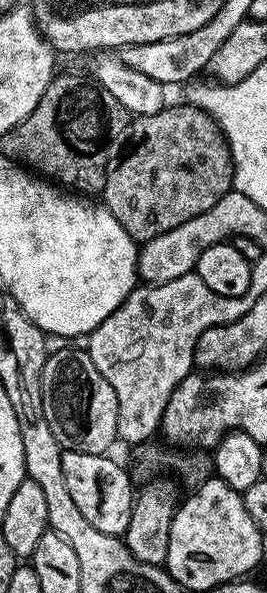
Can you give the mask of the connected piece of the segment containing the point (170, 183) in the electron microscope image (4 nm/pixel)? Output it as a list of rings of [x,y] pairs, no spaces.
[[[165,105],[158,113],[135,116],[118,154],[108,164],[103,206],[137,241],[178,229],[233,190],[232,154],[219,125],[202,109],[183,106]]]

